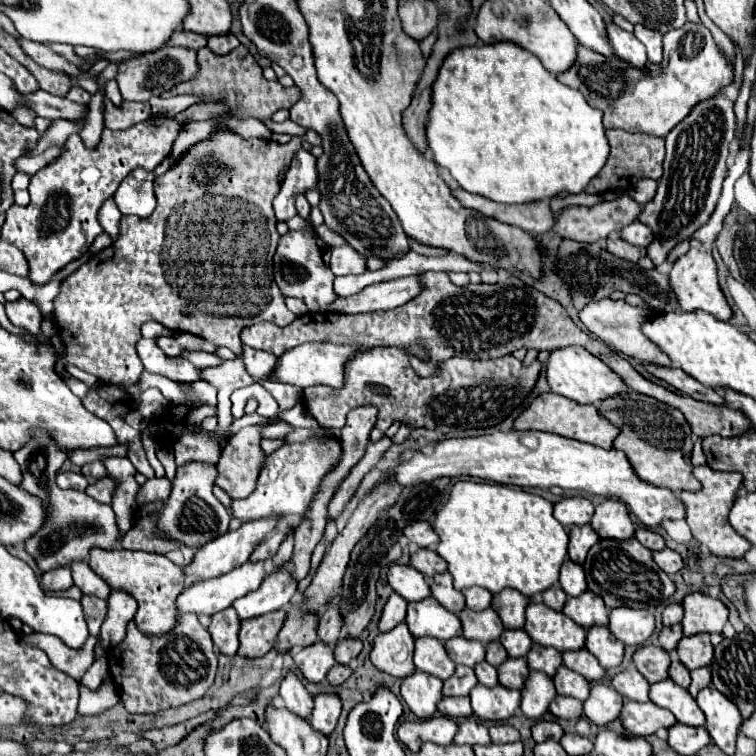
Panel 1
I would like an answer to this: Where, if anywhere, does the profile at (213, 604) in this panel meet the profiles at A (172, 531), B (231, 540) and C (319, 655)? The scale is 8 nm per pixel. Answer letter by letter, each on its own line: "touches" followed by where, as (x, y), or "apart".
A: apart
B: touches (222, 573)
C: apart

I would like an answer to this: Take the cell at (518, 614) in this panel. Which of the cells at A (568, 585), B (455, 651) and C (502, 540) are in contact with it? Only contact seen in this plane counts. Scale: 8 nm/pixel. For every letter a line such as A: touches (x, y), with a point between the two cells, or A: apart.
A: apart
B: apart
C: touches (515, 590)

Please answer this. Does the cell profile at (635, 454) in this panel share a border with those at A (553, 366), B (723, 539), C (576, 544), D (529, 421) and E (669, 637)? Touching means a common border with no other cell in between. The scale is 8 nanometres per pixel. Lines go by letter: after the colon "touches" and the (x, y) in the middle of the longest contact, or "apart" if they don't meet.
A: touches (612, 395)
B: touches (696, 479)
C: apart
D: touches (610, 423)
E: apart

